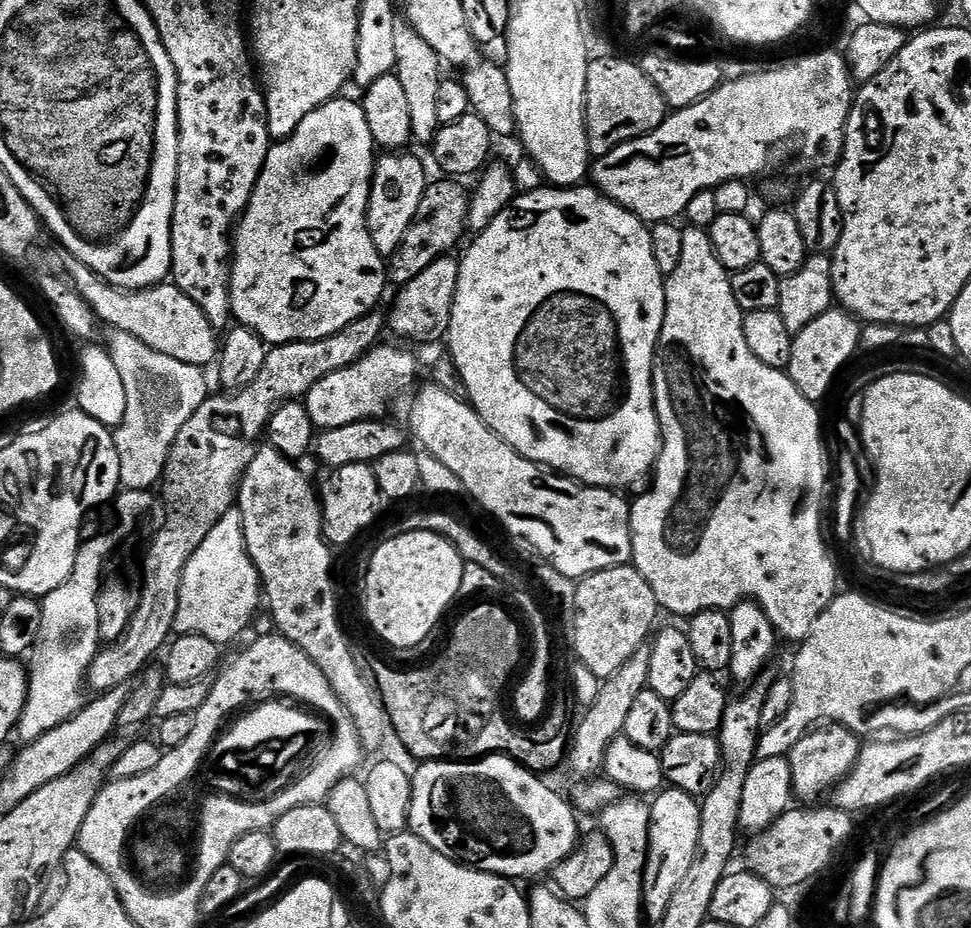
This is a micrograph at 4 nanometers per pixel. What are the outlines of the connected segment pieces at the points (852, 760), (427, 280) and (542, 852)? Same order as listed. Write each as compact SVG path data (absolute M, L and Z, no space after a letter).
M829 723L808 731L786 757L792 775L792 795L801 805L812 806L823 792L831 793L836 785L852 771L860 757L861 737L840 724Z
M455 255L441 256L418 278L403 285L392 304L392 313L386 316L386 324L396 336L404 340L413 340L416 344L432 344L435 340L443 341L448 334L450 326L450 314L454 306L454 294L458 290L458 274L460 273L460 261Z
M489 754L483 758L473 759L471 762L453 762L451 760L429 760L421 763L417 772L411 773L412 778L412 797L410 798L410 810L408 811L408 828L426 846L434 846L438 854L456 861L458 864L467 864L469 868L477 868L479 872L489 872L495 876L507 876L513 882L520 882L523 876L540 876L551 873L553 868L558 866L575 850L578 841L581 839L582 831L576 825L576 816L578 812L567 799L564 800L548 784L543 784L541 777L532 772L518 760L503 754Z

